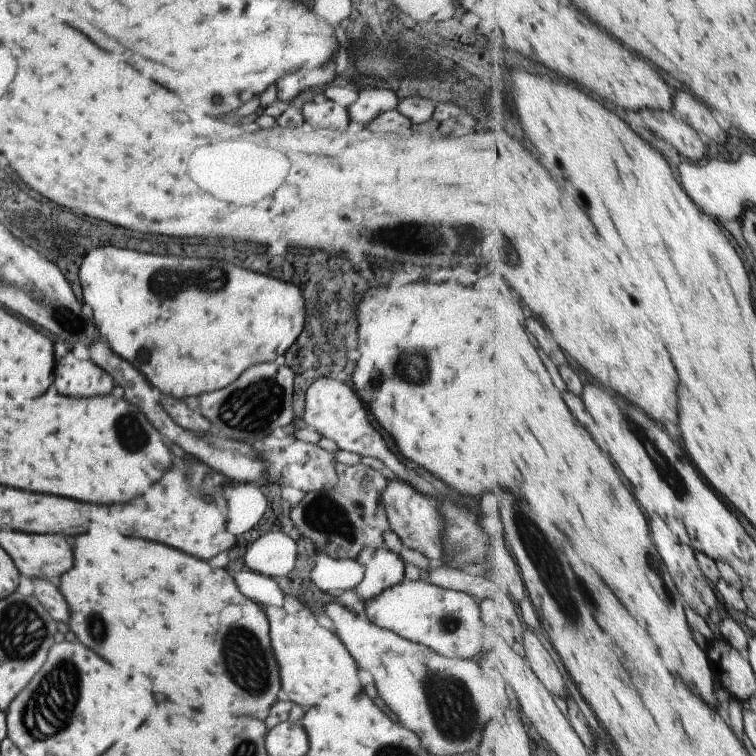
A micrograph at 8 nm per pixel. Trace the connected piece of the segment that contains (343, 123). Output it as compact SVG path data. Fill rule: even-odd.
M306 102L302 108L304 120L310 122L316 128L338 128L338 130L346 130L348 128L348 112L346 108L338 106L336 102L322 102L322 104L314 104L314 102Z

